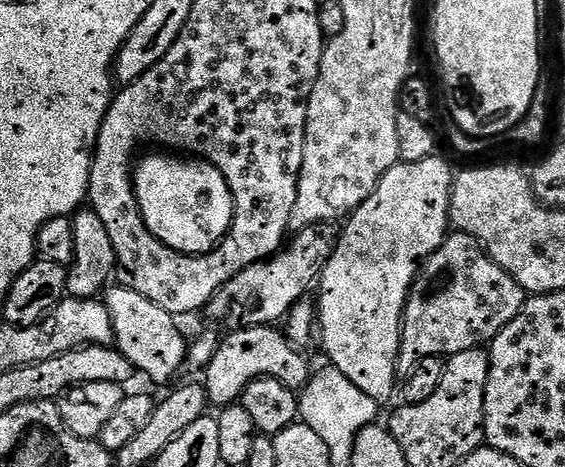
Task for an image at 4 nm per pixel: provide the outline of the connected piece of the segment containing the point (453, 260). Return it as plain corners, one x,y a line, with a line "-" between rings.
450,232
445,242
429,256
421,266
421,272
413,283
409,298
405,300
405,316
401,319
401,350
397,360
397,372
408,375
428,357
454,357
459,351
471,351
488,346
515,315
525,306
527,294
519,283
499,263
489,258
485,248
466,233

